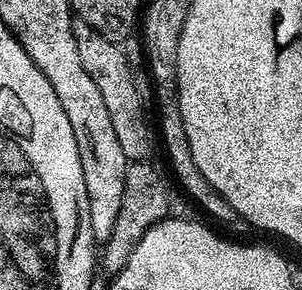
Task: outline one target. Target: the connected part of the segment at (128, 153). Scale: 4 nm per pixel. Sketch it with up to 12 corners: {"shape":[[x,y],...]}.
{"shape":[[87,22],[76,49],[130,162],[153,159],[126,53]]}

